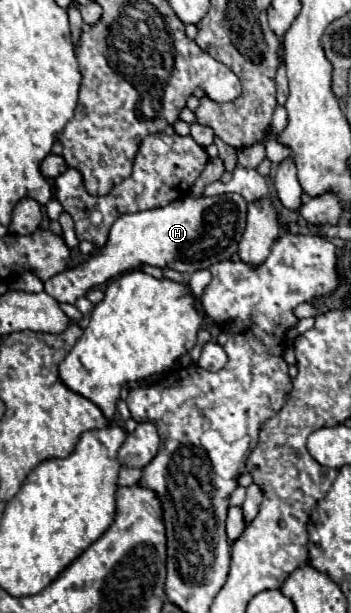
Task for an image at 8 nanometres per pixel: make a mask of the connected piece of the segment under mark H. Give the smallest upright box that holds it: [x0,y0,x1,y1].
[44,193,248,303]

